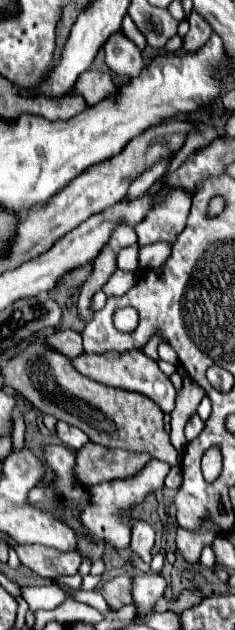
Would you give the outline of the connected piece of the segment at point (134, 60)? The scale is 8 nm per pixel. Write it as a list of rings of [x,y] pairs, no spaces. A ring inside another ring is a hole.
[[[123,31],[113,33],[105,41],[103,51],[107,55],[105,61],[107,61],[109,69],[113,69],[115,73],[119,73],[123,77],[135,77],[145,67],[139,47],[131,39],[125,39]]]

